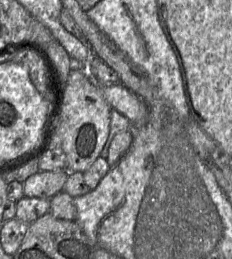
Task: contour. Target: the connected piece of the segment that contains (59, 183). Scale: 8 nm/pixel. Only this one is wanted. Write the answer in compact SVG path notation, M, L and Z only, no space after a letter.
M39 171L23 183L24 196L29 198L50 199L63 191L70 171Z

